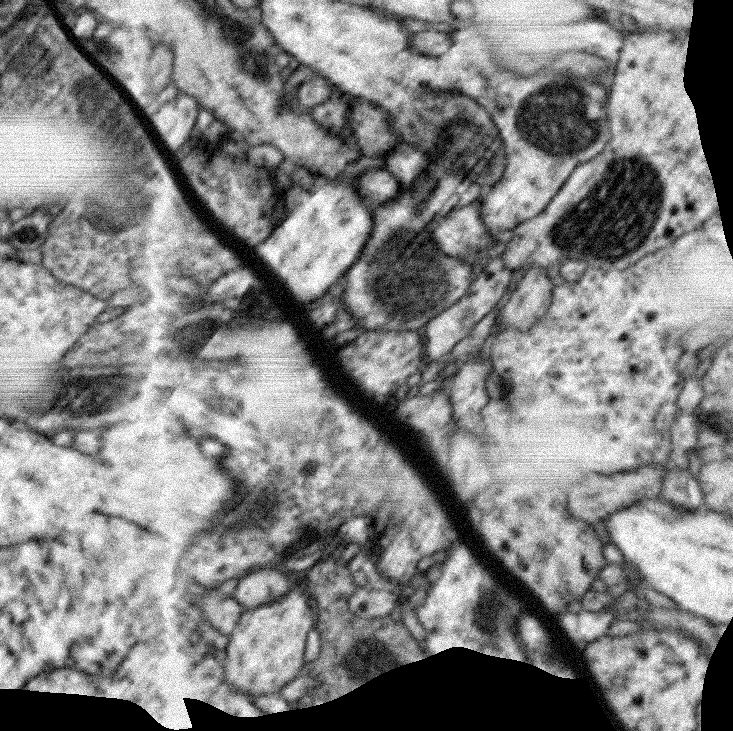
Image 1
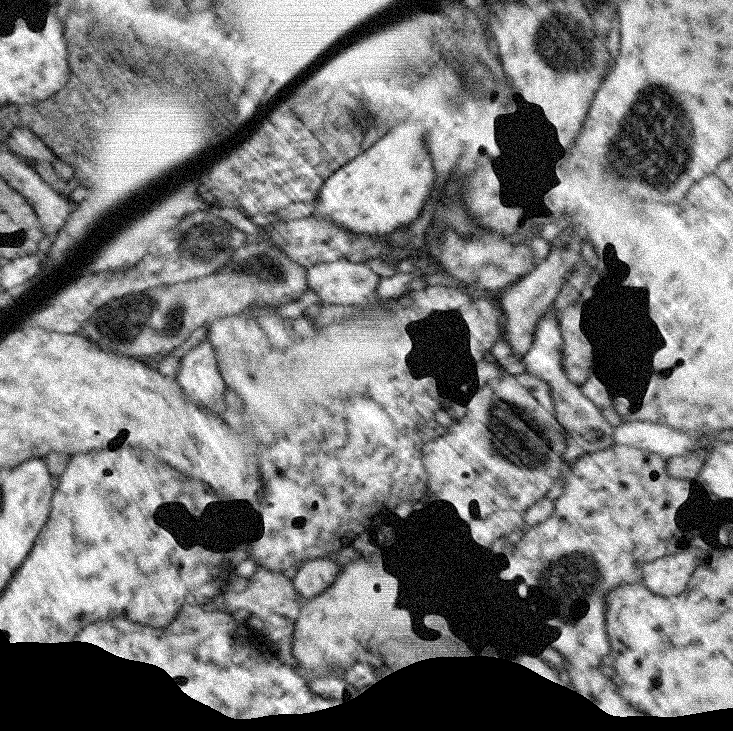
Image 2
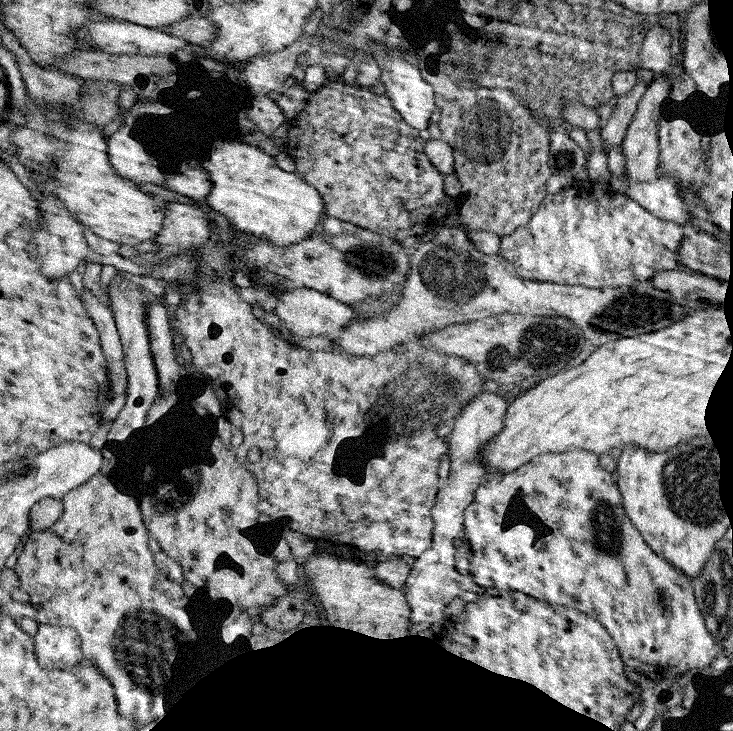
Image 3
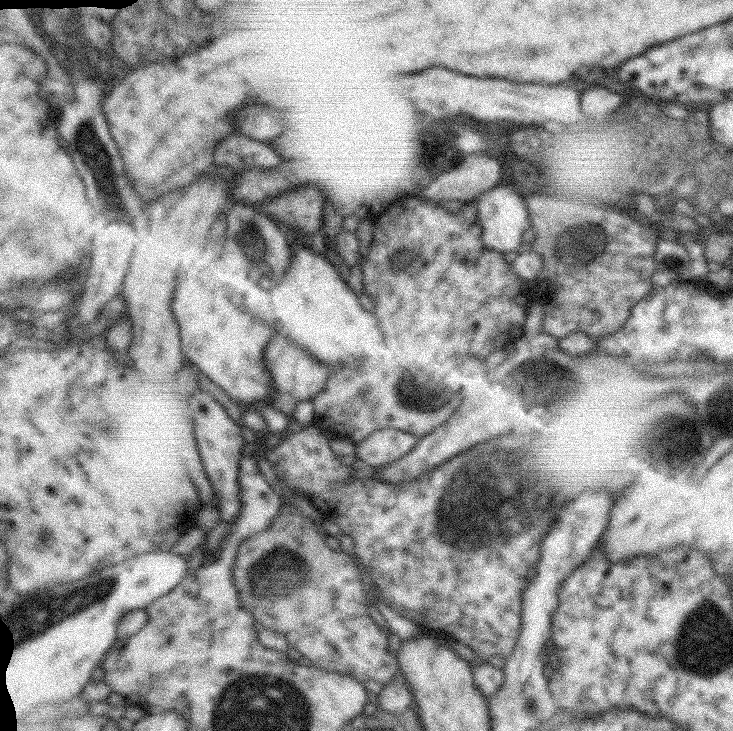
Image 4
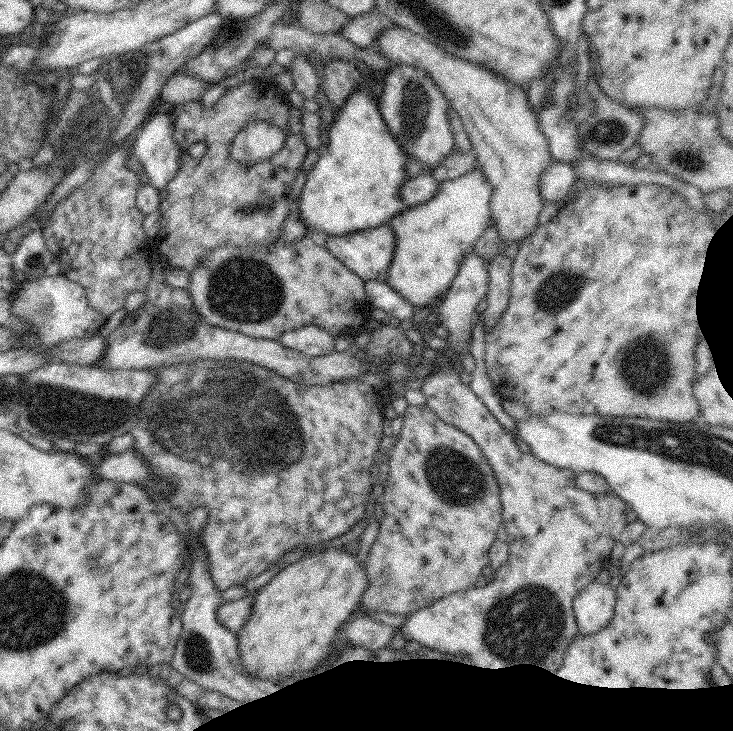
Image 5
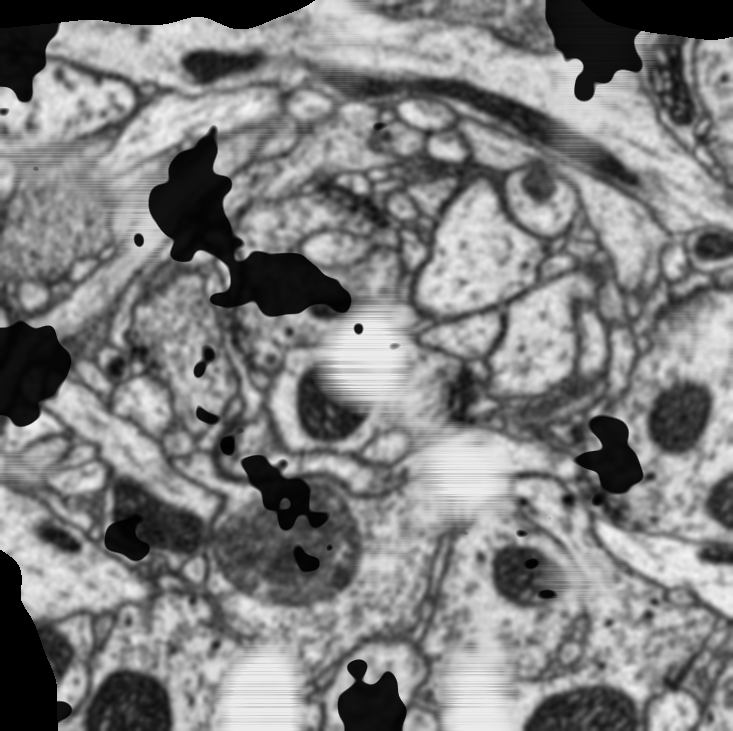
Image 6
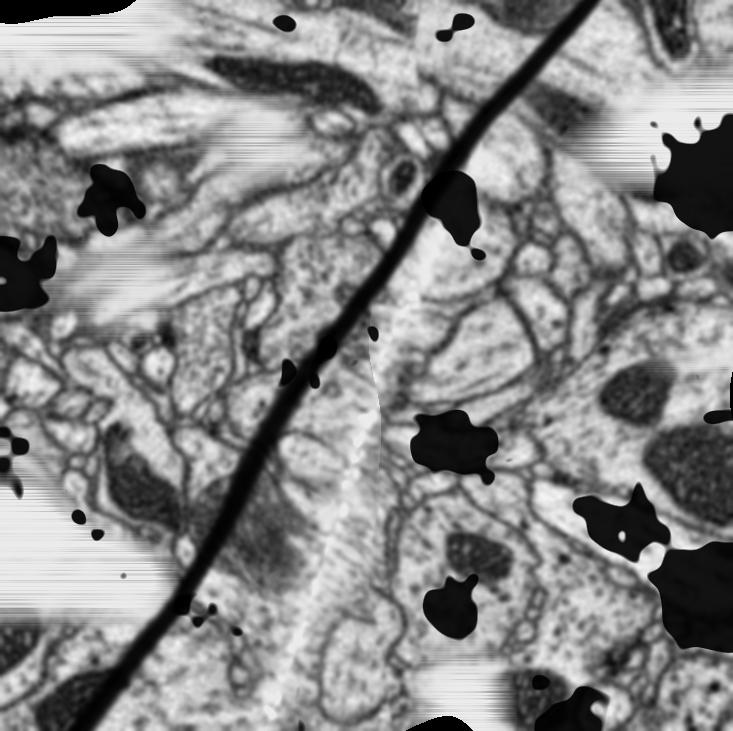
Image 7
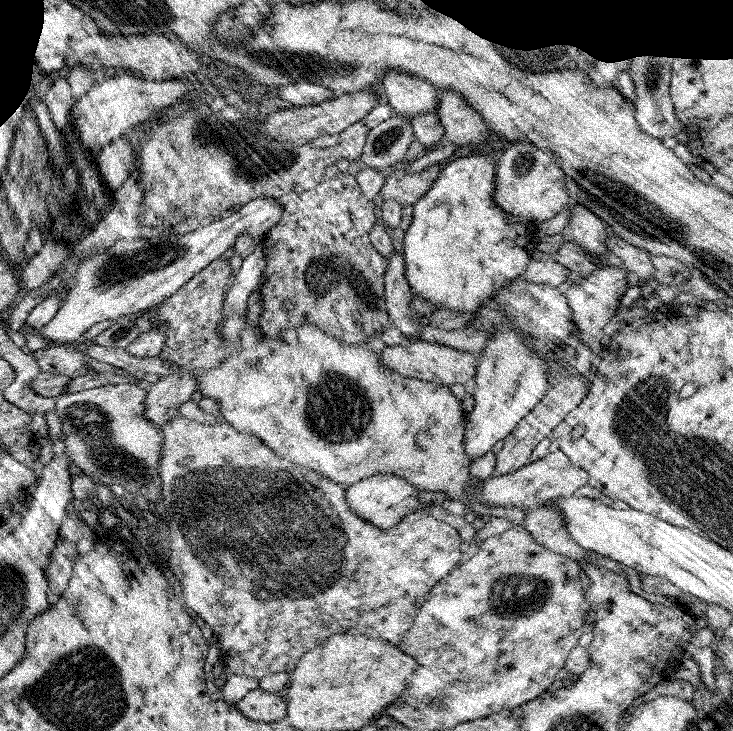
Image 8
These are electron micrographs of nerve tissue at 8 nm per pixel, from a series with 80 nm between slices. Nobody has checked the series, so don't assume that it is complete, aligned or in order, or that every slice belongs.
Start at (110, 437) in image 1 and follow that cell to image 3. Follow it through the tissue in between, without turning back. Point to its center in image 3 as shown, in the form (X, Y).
(434, 582)

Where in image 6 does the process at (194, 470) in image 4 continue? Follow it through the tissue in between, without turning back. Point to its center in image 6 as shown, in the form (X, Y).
(622, 350)

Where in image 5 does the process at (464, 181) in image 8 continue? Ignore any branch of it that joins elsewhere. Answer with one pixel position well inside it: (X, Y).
(358, 182)

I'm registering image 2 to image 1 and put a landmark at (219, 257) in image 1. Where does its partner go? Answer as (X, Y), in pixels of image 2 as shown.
(261, 201)

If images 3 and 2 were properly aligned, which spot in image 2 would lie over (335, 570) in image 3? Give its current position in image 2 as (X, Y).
(363, 554)

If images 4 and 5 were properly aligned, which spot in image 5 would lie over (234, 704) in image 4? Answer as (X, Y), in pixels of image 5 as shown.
(545, 606)

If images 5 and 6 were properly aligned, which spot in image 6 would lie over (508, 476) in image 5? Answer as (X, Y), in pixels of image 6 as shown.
(599, 583)

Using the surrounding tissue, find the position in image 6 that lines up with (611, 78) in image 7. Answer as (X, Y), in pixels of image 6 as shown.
(626, 135)

